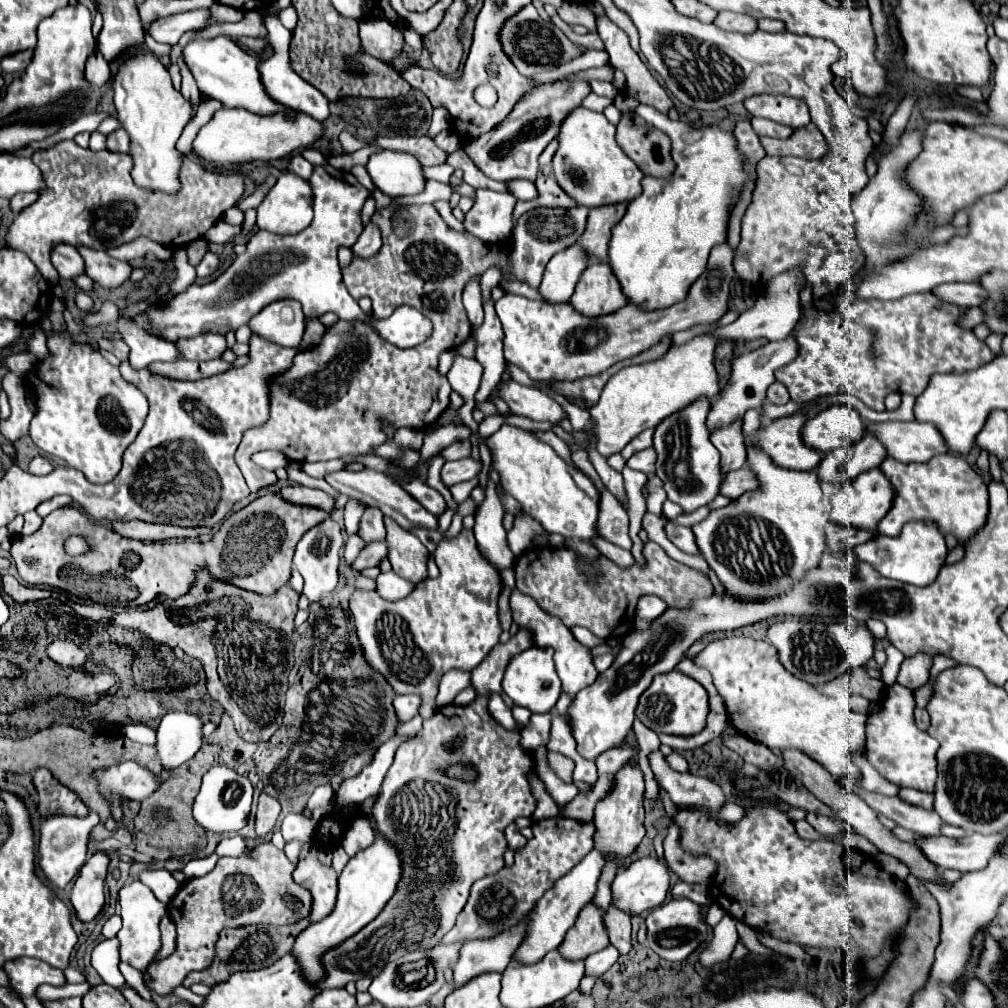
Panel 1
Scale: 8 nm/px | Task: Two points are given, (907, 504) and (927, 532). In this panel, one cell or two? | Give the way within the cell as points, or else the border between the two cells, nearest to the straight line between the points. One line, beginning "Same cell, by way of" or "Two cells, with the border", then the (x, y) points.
Two cells, with the border (876, 534), (898, 537), (903, 525), (910, 520), (934, 520), (945, 536)

